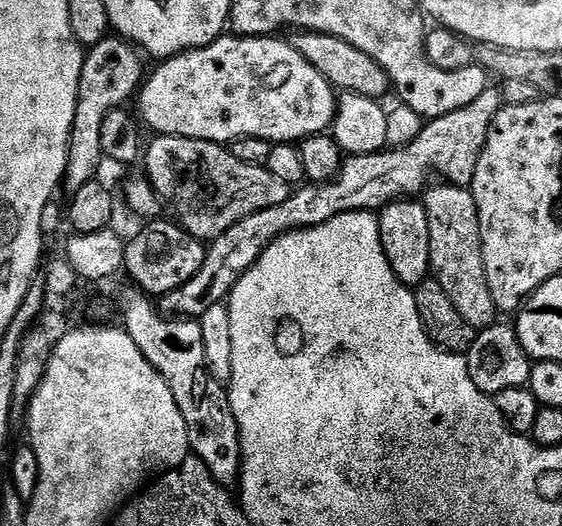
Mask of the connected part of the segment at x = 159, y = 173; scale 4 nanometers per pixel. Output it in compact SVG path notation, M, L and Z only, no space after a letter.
M157 136L152 140L154 142L150 146L148 143L143 150L144 177L148 179L160 201L168 209L169 206L173 209L172 217L177 225L183 227L193 238L215 239L223 232L227 232L231 224L239 224L239 220L263 208L275 208L289 198L291 187L287 183L279 180L264 165L252 166L243 160L235 160L235 156L224 145L190 138L164 136Z

